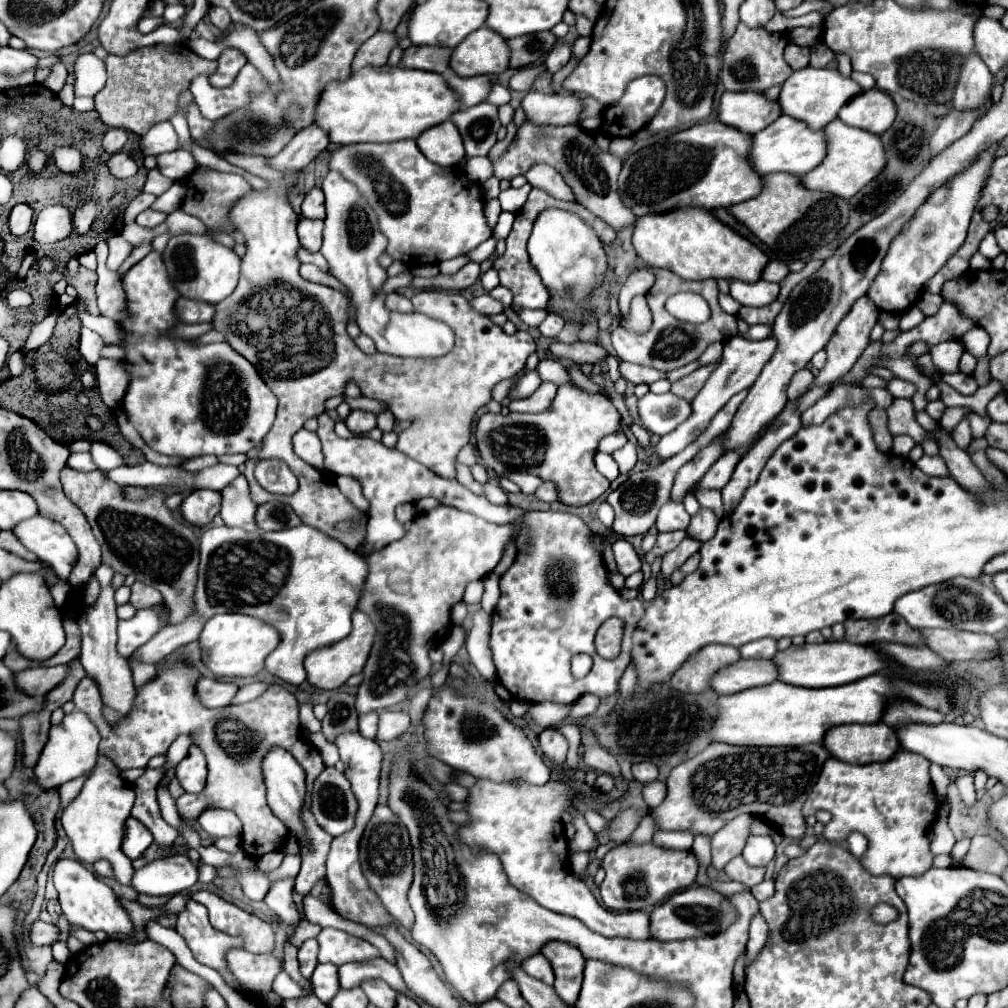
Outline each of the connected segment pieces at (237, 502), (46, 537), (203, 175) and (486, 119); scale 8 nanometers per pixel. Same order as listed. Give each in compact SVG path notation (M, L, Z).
M238 476L234 482L230 482L222 490L222 520L228 526L236 526L242 530L258 530L256 528L256 504L250 500L248 494L248 482L244 476Z
M34 516L20 522L20 526L16 526L12 532L16 532L20 542L24 542L24 546L28 546L38 560L52 566L56 576L68 580L72 566L76 564L76 544L72 538L68 538L64 526L44 516Z
M196 166L196 170L192 170L192 174L184 180L184 188L186 188L186 192L184 192L182 208L188 214L198 216L214 232L226 232L228 234L230 206L250 190L250 184L238 174L224 174L224 172L210 170L206 166Z
M482 102L476 104L472 108L464 108L460 112L456 112L450 122L456 124L462 140L464 140L464 148L466 148L466 156L488 156L490 148L496 144L496 132L500 128L500 120L498 120L498 108L490 102Z

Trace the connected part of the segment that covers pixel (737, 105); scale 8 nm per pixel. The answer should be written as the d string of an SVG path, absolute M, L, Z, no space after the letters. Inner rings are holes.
M724 92L718 102L718 120L744 134L756 134L774 122L782 112L778 102L768 102L756 92Z

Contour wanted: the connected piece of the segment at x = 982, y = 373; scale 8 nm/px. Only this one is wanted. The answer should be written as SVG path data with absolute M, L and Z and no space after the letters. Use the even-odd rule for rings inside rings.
M988 356L978 360L978 366L974 370L974 378L978 384L988 384L990 382L990 374L988 374Z

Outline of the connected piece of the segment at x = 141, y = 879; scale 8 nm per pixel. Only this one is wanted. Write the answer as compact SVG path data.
M172 854L134 870L132 890L148 896L174 896L198 882L198 870L186 854Z

